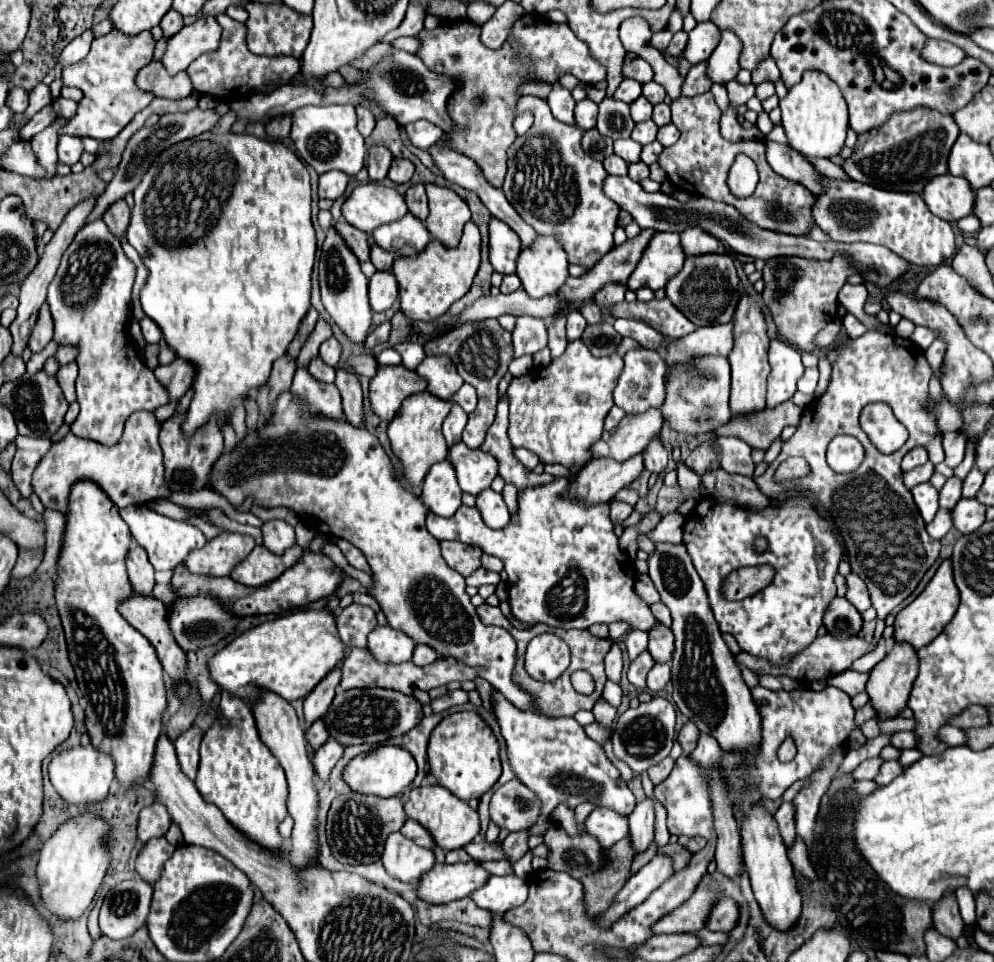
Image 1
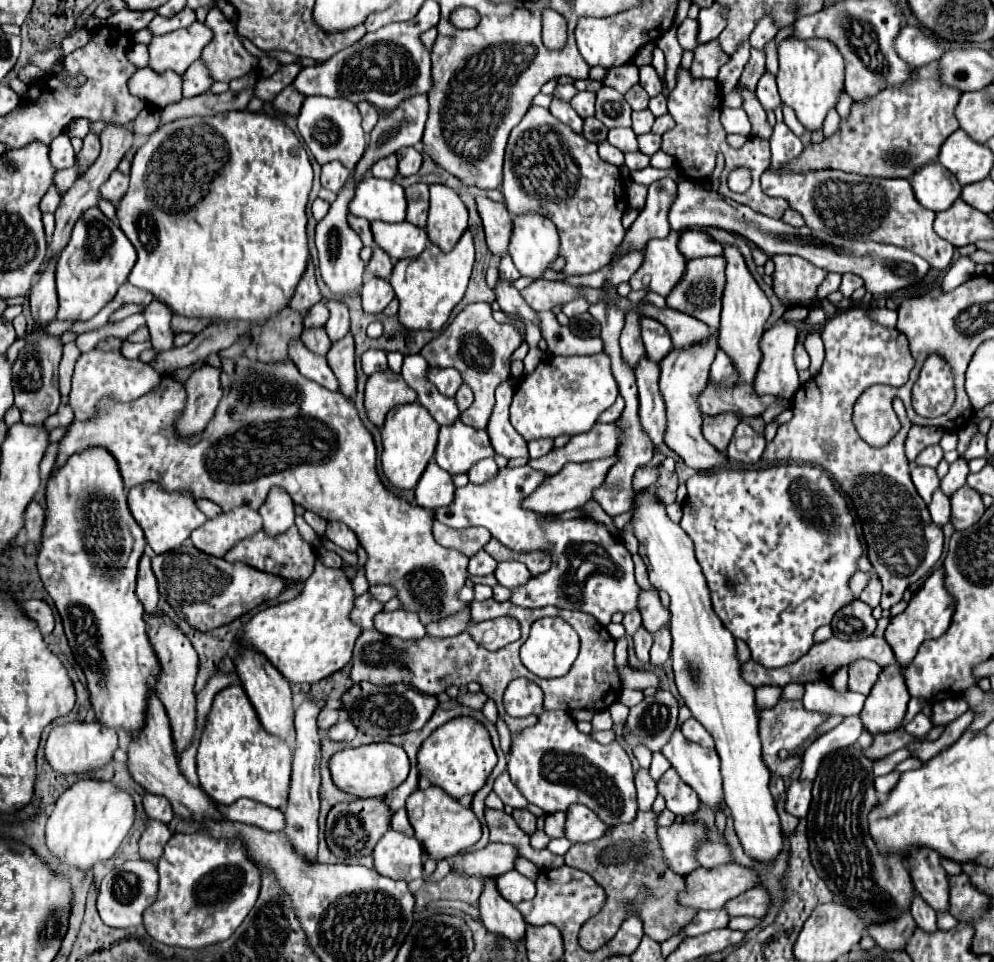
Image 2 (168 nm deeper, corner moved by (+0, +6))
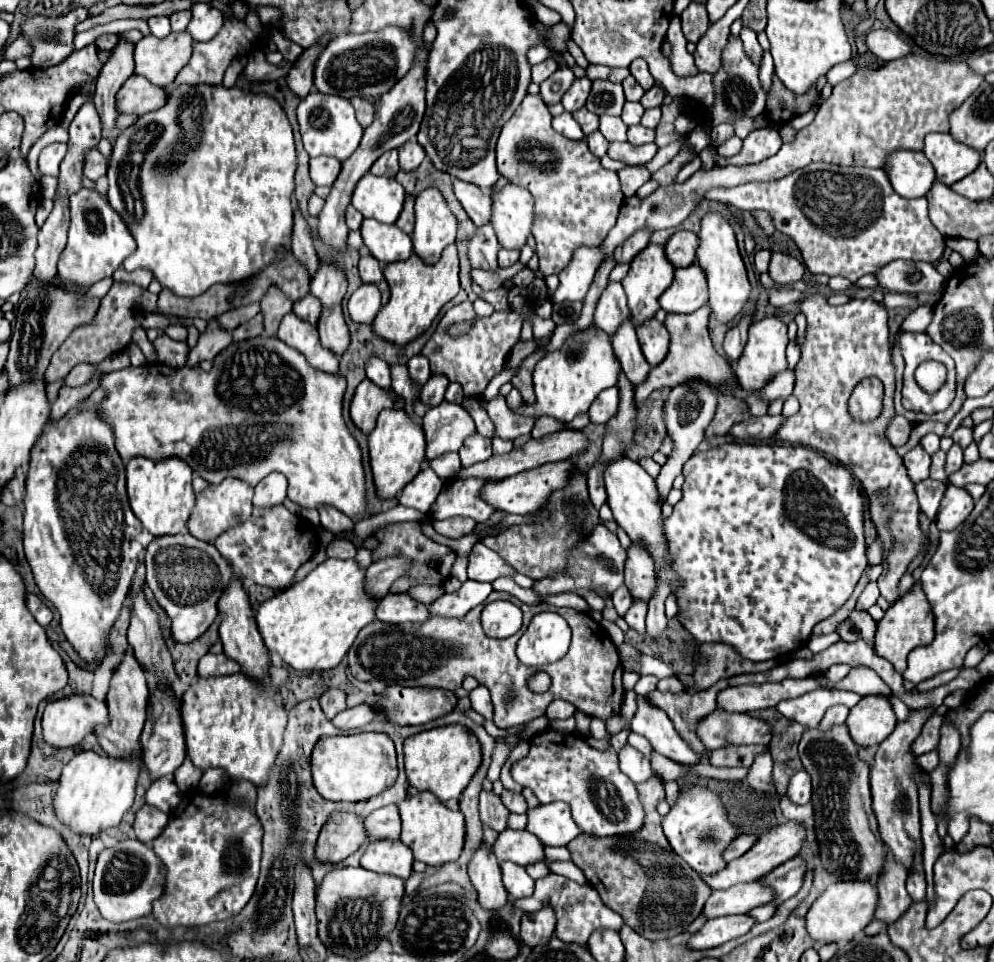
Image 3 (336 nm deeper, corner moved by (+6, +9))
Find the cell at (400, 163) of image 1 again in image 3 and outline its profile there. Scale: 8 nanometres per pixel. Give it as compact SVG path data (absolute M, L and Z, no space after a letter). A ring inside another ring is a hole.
M415 139L399 147L399 165L403 171L417 169L423 159L425 159L425 151L421 151L421 145Z

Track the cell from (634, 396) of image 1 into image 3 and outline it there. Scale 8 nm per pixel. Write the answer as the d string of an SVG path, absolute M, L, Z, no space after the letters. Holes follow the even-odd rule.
M609 281L607 289L601 293L599 301L597 301L597 309L595 309L595 323L597 327L601 327L605 333L613 335L617 331L617 327L631 319L629 307L627 307L627 299L625 299L625 291L621 287L621 283L613 283Z

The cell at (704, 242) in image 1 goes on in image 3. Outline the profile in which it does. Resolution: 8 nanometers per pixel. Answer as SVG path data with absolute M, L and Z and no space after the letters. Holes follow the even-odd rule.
M675 231L665 243L665 257L673 263L673 267L689 267L695 263L699 239L691 231Z

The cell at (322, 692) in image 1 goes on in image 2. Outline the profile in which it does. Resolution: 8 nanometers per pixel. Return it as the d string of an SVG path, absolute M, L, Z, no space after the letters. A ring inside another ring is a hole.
M307 700L295 710L295 730L297 730L297 744L293 752L293 774L291 774L291 792L289 804L285 810L287 828L283 830L295 850L309 860L317 858L317 814L319 814L319 750L321 750L321 734L317 728L317 716L323 708L321 700Z

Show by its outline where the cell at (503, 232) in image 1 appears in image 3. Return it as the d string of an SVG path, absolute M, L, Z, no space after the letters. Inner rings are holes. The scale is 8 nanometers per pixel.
M461 179L453 181L453 193L459 199L459 203L463 205L465 213L471 217L471 221L479 227L483 223L491 221L491 195L485 193L481 187L473 185L473 183L465 183Z

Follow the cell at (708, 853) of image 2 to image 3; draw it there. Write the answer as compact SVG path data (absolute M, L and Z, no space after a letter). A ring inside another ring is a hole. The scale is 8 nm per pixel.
M739 835L739 837L725 849L725 853L723 853L725 861L733 861L733 859L745 855L745 853L753 847L753 843L757 843L757 837L755 837L755 835Z

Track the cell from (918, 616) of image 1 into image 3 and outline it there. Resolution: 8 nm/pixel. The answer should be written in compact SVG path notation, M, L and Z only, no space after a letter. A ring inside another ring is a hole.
M913 585L909 593L905 593L895 605L891 605L883 619L877 623L877 633L875 633L875 655L881 655L889 663L893 663L893 669L897 673L903 673L907 667L907 655L921 645L929 645L935 637L935 621L933 621L933 611L931 605L921 589L921 585Z

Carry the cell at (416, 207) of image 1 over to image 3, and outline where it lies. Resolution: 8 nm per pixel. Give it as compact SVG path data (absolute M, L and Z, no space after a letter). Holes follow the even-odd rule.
M407 195L407 199L405 199L405 207L403 207L403 211L401 211L399 219L395 221L395 225L397 225L401 231L405 231L407 235L411 235L411 233L413 233L413 227L415 227L413 205L415 205L415 199L413 199L411 195Z

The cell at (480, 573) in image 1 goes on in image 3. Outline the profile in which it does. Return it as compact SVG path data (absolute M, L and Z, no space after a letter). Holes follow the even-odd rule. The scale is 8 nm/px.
M475 543L469 555L469 579L493 583L505 575L515 575L513 567L509 567L495 551L487 549L483 543Z

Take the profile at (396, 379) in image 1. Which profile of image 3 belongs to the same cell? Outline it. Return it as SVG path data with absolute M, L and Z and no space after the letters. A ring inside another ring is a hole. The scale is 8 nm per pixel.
M365 379L357 387L355 397L351 401L351 419L357 429L369 435L375 427L377 415L383 409L403 409L403 407L405 407L405 399L399 397L395 391L381 389L373 385L369 379Z

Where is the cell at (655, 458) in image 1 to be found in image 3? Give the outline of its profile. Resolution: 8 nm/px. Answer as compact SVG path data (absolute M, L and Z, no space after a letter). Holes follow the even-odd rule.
M633 321L621 323L621 327L617 329L617 335L613 335L611 341L613 341L615 355L617 355L619 363L621 363L623 373L627 375L627 379L633 385L641 383L647 377L651 365L645 361L645 357L641 353L641 347L637 343Z

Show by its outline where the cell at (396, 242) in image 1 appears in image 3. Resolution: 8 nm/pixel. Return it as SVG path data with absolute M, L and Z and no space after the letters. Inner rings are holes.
M365 219L361 225L361 237L371 255L383 263L405 261L413 253L411 237L397 225L383 225L379 221Z

